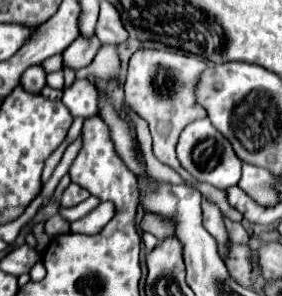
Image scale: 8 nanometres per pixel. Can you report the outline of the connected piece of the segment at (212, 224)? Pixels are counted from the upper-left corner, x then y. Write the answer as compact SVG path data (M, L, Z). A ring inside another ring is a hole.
M202 195L202 215L204 215L204 227L216 237L218 241L218 251L224 257L226 247L228 247L228 235L224 227L224 215L216 203L212 203L206 195Z

